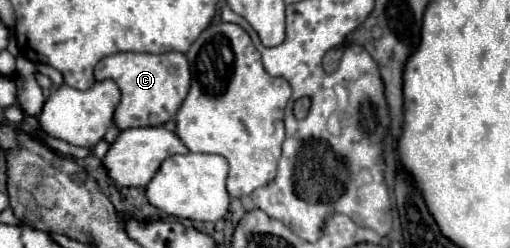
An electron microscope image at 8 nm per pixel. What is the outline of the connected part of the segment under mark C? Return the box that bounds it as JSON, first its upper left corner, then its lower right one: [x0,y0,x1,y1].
[94,53,190,129]

